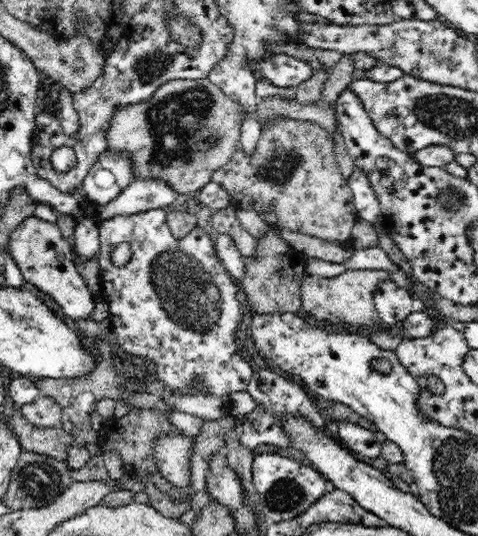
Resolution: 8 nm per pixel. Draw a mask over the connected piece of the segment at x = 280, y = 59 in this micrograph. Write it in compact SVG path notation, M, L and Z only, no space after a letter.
M276 54L254 65L255 79L266 79L276 87L296 88L302 81L310 79L312 74L310 64L286 54Z

